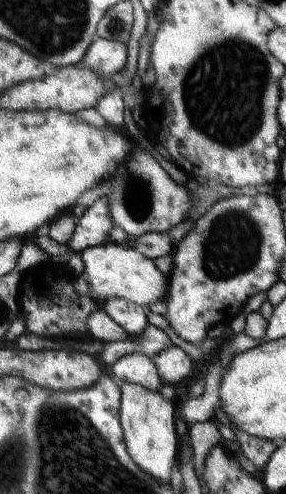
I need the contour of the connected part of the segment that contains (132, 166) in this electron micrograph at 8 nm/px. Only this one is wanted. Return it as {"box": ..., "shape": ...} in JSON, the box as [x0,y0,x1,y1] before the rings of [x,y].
{"box":[106,151,192,238],"shape":[[[136,151],[126,163],[126,167],[130,169],[126,177],[108,179],[114,183],[106,199],[115,226],[136,238],[152,232],[169,234],[173,227],[189,216],[192,200],[187,189],[173,181],[152,155]]]}

